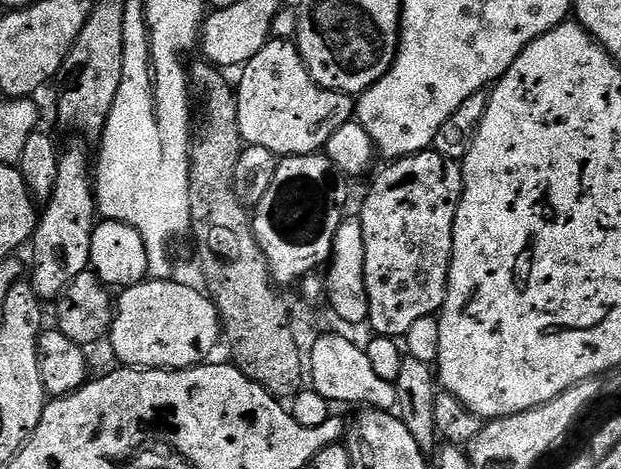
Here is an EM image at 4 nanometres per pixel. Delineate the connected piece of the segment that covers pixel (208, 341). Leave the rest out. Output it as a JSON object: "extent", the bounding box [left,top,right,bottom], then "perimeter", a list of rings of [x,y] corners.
{"extent":[109,278,221,371],"perimeter":[[[148,278],[118,292],[109,340],[111,351],[122,366],[184,371],[187,367],[200,366],[219,339],[221,343],[221,320],[214,303],[198,286],[175,282],[174,278]]]}

